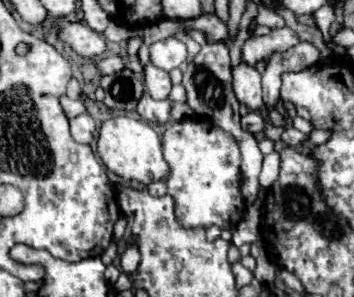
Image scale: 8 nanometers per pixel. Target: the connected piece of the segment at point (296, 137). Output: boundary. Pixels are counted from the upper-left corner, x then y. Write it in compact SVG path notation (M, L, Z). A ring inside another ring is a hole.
M288 127L288 129L284 129L284 133L282 133L284 145L288 145L288 147L292 147L292 149L298 149L298 145L300 145L304 139L306 139L306 135L300 133L300 131L294 129L294 127Z

